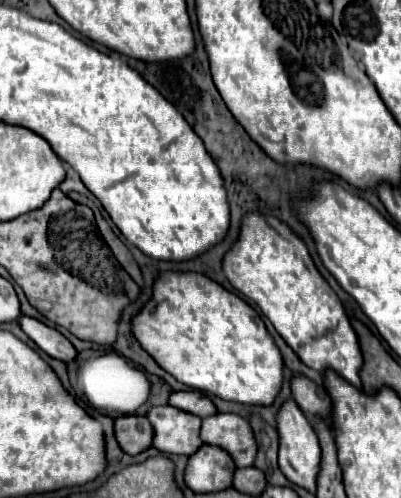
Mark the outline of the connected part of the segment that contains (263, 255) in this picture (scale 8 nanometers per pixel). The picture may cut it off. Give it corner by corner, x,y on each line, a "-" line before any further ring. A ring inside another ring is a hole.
248,214
242,222
240,242
224,258
224,274
240,294
244,294
248,300
252,300
262,310
262,314
272,322
276,332
286,340
286,344
298,354
298,358
308,368
316,370
322,378
326,376
328,370
334,370
340,378
344,378
346,382
362,390
360,368
362,368
364,358
358,346
356,332
342,308
340,298
316,270
304,242
296,238
286,224
278,222
272,216
264,218
260,214

